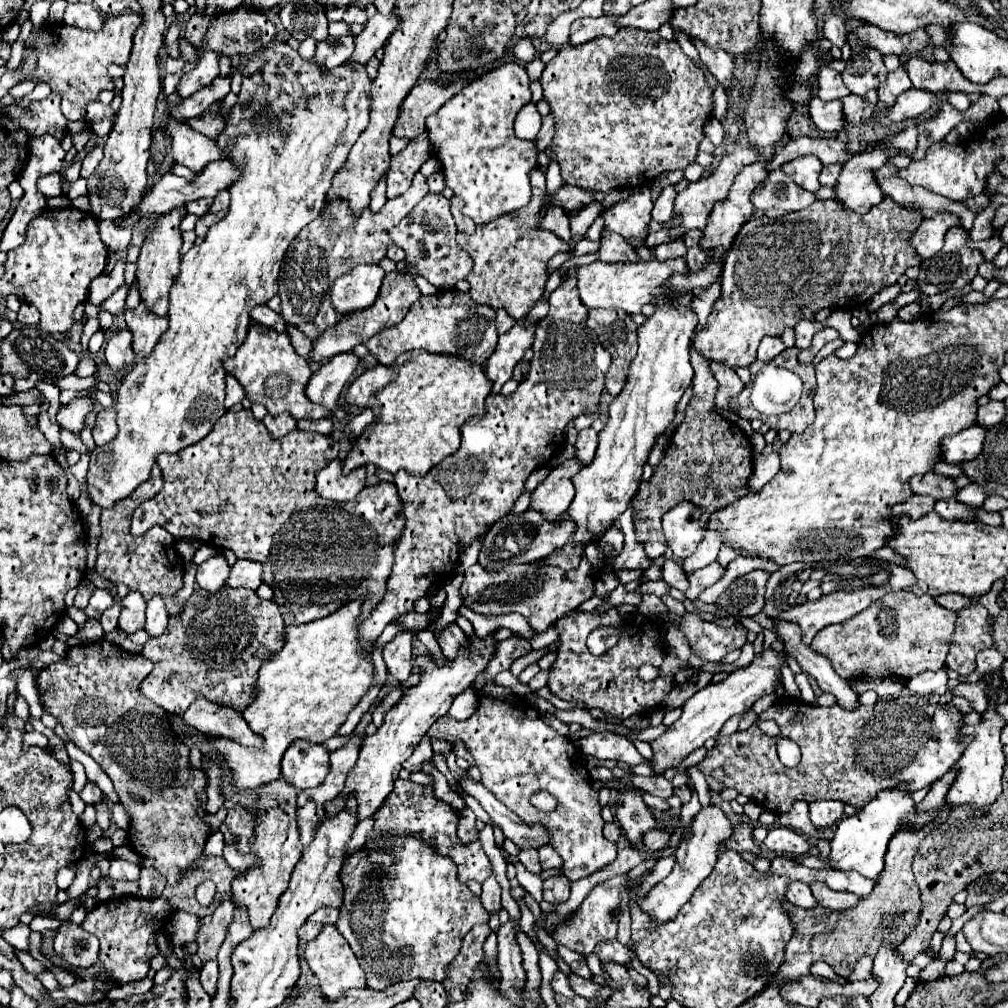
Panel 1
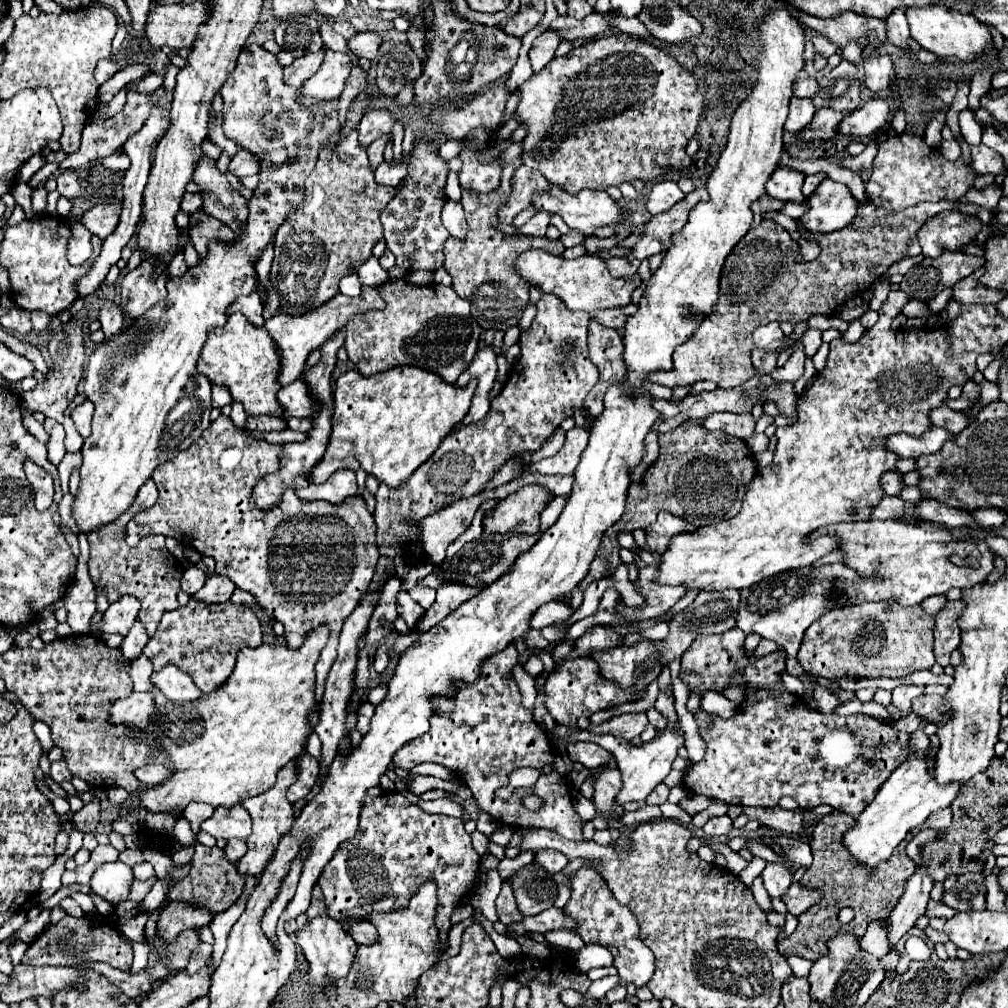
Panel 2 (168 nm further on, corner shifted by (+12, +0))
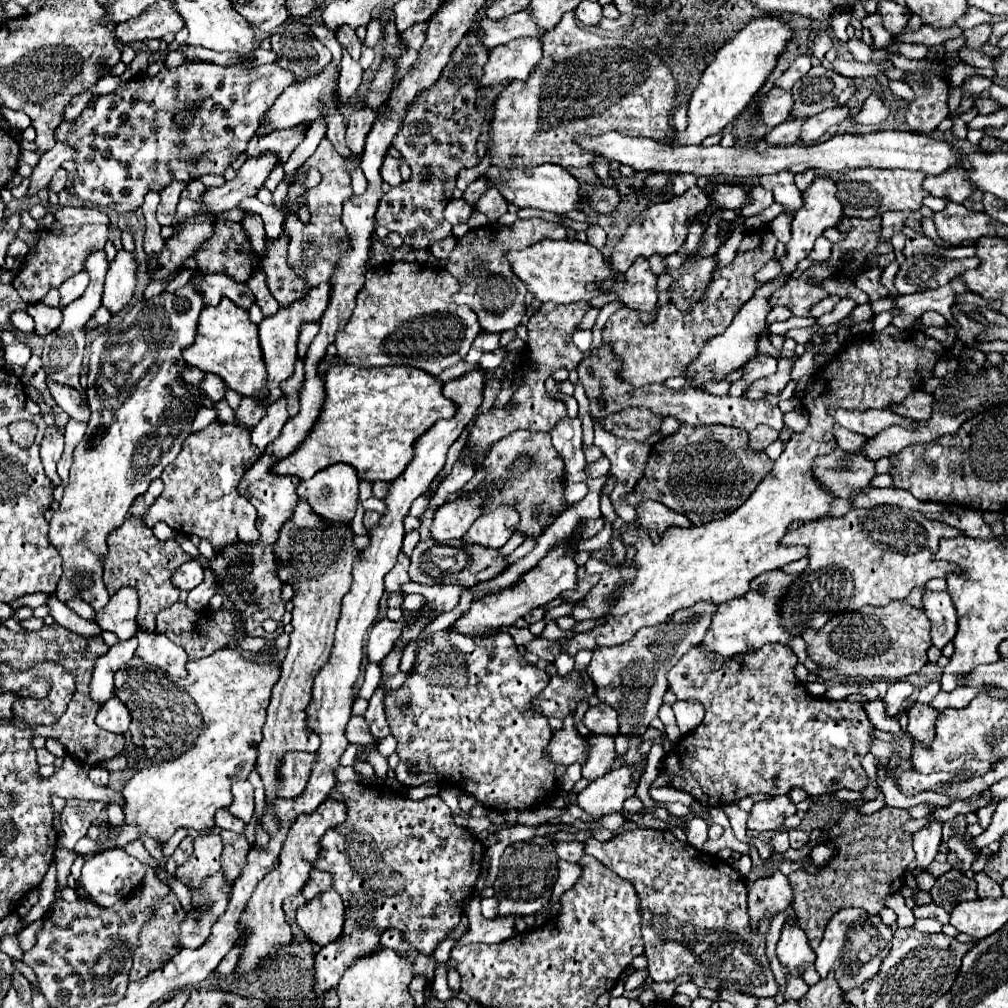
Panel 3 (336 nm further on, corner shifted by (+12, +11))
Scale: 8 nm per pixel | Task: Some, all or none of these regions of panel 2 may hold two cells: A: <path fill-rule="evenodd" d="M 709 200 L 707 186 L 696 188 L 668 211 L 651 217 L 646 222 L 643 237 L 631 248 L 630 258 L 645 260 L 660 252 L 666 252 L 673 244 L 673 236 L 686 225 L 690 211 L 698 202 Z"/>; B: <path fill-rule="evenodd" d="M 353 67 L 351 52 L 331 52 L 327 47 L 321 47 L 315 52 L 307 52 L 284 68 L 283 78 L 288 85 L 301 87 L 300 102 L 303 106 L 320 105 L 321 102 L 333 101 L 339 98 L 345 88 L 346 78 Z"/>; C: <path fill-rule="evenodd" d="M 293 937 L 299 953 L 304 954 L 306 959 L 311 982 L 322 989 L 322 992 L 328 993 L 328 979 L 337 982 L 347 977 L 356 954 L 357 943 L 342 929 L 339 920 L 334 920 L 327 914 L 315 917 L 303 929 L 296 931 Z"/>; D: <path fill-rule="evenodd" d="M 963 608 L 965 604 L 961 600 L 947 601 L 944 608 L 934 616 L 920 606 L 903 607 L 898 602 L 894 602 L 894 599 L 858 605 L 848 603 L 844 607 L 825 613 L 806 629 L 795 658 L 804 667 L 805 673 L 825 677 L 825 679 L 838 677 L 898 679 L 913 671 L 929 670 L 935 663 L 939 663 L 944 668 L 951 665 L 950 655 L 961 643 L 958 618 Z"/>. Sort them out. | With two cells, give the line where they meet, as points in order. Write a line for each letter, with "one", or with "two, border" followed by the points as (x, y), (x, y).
A: one
B: two, border (328, 51), (322, 59), (321, 65), (300, 86)
C: one
D: two, border (935, 616), (932, 631), (932, 651), (935, 662)

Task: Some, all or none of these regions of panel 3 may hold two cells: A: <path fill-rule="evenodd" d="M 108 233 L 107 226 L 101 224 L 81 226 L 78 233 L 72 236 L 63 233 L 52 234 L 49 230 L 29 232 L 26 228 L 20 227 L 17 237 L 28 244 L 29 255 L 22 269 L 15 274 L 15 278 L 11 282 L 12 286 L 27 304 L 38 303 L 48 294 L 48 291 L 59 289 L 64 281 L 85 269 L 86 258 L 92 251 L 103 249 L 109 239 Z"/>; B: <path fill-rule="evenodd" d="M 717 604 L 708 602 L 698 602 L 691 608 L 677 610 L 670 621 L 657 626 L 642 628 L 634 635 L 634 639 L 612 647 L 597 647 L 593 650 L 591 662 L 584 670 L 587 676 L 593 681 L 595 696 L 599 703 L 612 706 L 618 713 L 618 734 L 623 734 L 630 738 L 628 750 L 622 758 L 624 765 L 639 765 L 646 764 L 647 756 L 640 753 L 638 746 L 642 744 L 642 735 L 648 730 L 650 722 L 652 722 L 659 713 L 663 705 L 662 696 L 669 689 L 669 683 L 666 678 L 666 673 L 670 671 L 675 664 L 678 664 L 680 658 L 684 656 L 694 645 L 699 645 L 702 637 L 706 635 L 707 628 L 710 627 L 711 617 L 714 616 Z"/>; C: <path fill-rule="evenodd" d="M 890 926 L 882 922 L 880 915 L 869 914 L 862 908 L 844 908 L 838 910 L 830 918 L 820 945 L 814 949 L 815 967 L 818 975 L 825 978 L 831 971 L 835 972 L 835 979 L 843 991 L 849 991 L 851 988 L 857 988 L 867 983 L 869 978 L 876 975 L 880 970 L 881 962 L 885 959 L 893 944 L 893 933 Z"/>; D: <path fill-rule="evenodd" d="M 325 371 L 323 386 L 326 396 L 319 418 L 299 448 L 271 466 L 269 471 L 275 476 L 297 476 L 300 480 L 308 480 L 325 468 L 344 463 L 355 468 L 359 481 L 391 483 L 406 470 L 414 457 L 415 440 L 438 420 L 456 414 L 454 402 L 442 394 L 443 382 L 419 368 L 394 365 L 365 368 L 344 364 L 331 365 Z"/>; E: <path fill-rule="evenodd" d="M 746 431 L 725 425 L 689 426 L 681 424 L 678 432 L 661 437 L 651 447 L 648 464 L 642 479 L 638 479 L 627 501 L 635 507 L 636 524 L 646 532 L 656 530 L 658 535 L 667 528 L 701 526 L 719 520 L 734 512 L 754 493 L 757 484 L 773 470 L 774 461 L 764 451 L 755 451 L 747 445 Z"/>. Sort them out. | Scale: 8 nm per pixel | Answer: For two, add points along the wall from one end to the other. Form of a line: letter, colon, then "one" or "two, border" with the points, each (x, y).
A: one
B: one
C: one
D: one
E: two, border (635, 507), (646, 499), (660, 501), (667, 507), (685, 515), (693, 524)

